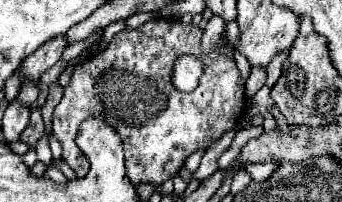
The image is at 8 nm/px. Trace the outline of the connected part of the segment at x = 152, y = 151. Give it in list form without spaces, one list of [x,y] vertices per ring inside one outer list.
[[[150,20],[136,30],[118,32],[110,44],[94,54],[84,64],[76,66],[70,84],[64,88],[64,96],[60,104],[54,108],[52,116],[53,135],[62,144],[62,158],[70,164],[76,176],[84,176],[88,172],[88,158],[76,144],[76,134],[80,124],[90,118],[102,118],[110,126],[114,126],[122,138],[122,146],[126,152],[126,174],[132,184],[154,182],[160,186],[168,178],[182,168],[184,160],[202,148],[208,148],[214,140],[218,140],[226,130],[234,128],[238,118],[244,114],[244,88],[238,86],[238,68],[234,58],[226,58],[222,54],[212,54],[212,68],[200,78],[200,84],[194,92],[180,92],[172,84],[172,64],[182,54],[198,54],[202,28],[196,24],[184,24],[176,20]]]

